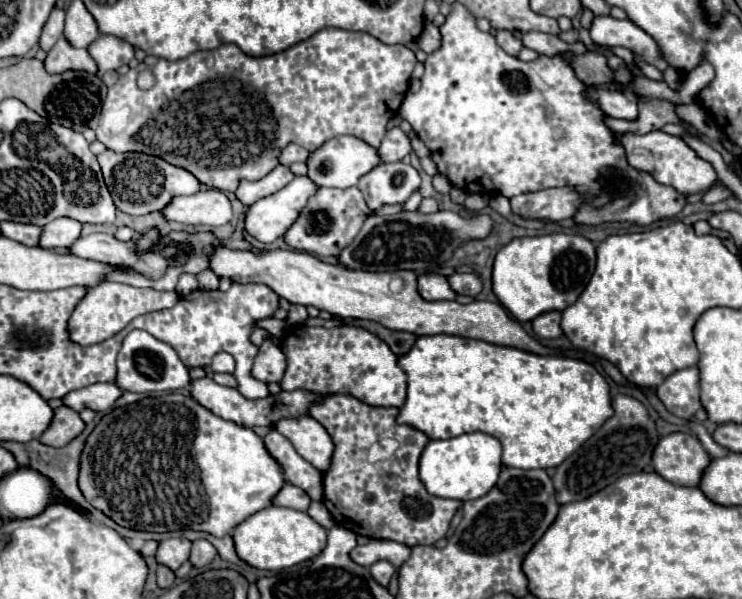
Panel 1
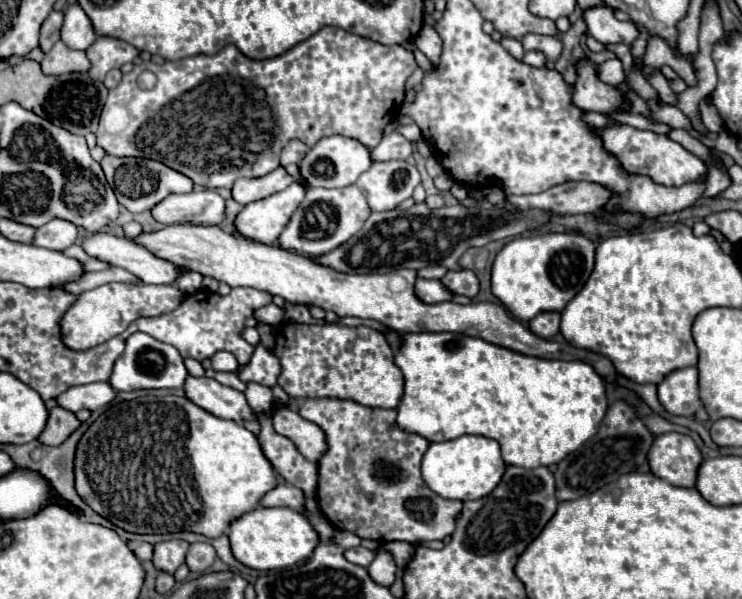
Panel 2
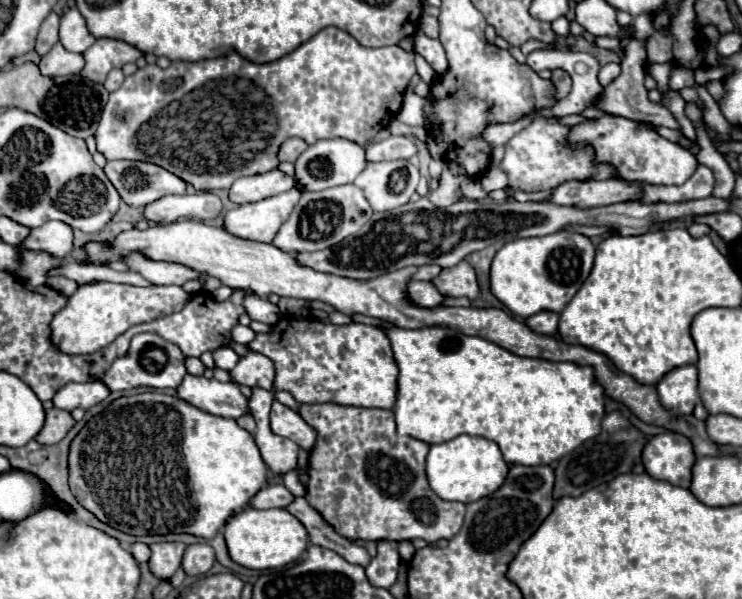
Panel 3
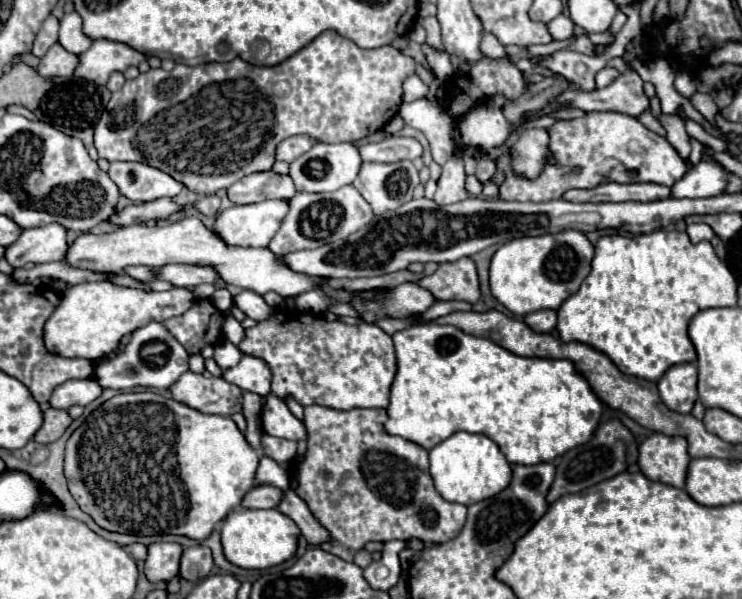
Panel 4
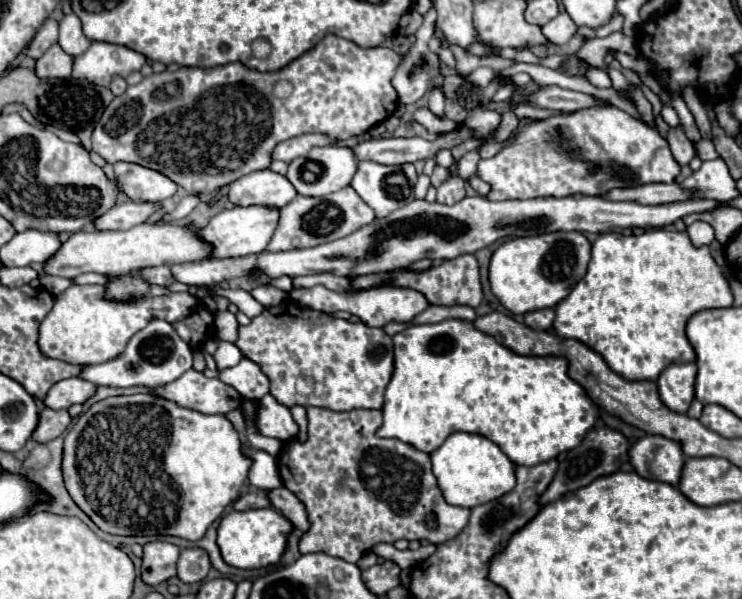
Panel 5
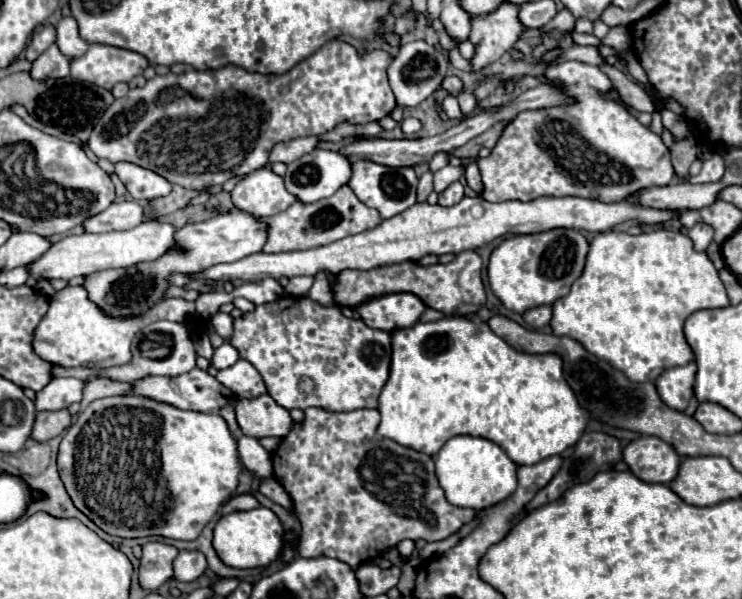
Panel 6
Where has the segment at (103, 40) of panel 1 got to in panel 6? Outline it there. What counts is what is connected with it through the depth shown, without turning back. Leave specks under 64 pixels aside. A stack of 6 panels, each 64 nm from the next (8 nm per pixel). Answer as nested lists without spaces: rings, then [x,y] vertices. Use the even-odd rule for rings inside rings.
[[[90,44],[84,56],[70,62],[70,76],[112,90],[116,82],[130,82],[134,76],[142,74],[146,66],[148,60],[138,52],[106,44]]]

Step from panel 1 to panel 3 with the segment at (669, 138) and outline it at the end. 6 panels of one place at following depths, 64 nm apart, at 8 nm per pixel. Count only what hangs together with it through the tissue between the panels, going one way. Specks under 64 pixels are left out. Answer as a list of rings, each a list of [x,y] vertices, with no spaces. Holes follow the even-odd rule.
[[[604,116],[594,122],[576,124],[570,130],[568,142],[576,146],[592,144],[596,150],[596,160],[610,162],[616,168],[618,178],[626,182],[648,182],[664,186],[684,184],[698,168],[698,160],[690,150],[662,138],[658,132],[644,128],[634,120],[624,120],[620,116]]]

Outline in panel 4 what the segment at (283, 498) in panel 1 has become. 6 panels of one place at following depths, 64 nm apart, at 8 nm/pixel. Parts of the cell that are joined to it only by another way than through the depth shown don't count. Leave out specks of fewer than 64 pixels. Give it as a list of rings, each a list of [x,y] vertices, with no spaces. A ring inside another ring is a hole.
[[[262,484],[244,496],[242,506],[244,508],[276,508],[282,502],[282,498],[284,498],[284,490]]]

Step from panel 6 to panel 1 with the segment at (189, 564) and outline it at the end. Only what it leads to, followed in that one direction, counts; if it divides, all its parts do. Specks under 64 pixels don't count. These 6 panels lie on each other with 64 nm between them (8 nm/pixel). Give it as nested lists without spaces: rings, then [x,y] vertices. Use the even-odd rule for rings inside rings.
[[[194,540],[192,542],[192,552],[190,552],[190,562],[192,566],[196,568],[202,568],[202,566],[208,566],[216,556],[216,548],[208,542],[208,540]]]

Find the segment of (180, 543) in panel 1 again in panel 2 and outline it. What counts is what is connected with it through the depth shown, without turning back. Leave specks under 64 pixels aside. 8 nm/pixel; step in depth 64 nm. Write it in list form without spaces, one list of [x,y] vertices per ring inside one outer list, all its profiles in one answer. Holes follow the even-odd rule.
[[[168,540],[160,542],[154,546],[154,566],[158,570],[164,570],[168,574],[174,574],[180,564],[184,564],[186,552],[188,552],[188,542],[186,540]]]

